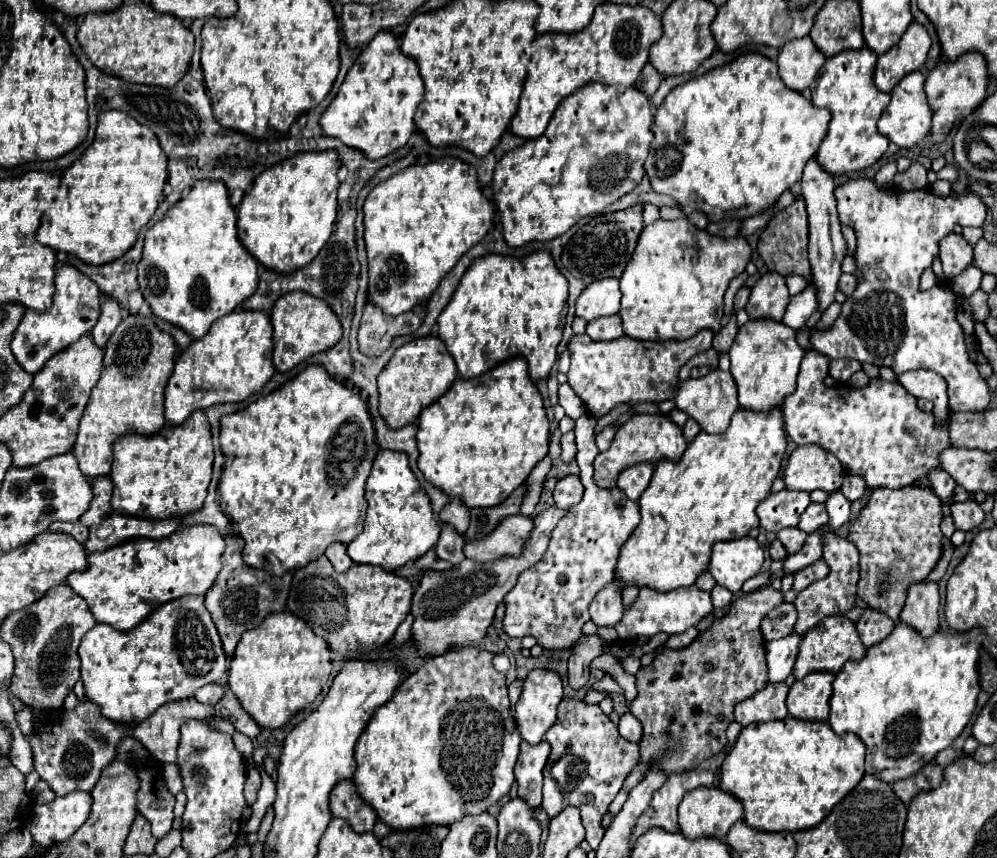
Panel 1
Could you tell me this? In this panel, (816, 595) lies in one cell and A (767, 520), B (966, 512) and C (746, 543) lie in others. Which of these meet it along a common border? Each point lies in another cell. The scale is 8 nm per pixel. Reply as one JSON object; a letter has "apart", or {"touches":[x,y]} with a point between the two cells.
{"A":"apart","B":"apart","C":"apart"}

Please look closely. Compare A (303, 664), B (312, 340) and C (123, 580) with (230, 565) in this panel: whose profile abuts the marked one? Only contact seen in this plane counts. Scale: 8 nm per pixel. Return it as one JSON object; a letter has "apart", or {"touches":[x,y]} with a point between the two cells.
{"A":{"touches":[254,628]},"B":"apart","C":{"touches":[221,567]}}

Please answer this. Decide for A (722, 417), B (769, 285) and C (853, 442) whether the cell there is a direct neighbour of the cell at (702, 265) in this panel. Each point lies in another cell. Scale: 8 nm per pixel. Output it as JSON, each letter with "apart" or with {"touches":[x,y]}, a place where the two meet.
{"A":"apart","B":"apart","C":"apart"}

